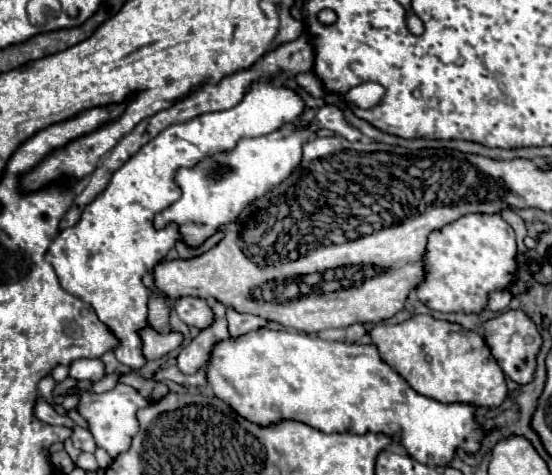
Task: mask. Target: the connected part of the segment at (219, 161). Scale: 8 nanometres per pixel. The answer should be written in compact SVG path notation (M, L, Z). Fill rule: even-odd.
M322 105L308 131L300 131L294 123L290 123L270 135L254 139L244 137L238 141L234 151L206 157L192 169L180 169L176 173L176 183L182 189L182 197L166 211L156 215L154 225L164 227L166 223L176 221L180 225L182 239L190 247L198 247L216 229L230 229L248 203L252 203L256 197L262 197L270 187L282 183L292 173L292 169L302 159L302 143L320 127L336 131L352 142L359 141L362 137L357 128L348 125L346 115L338 105Z

